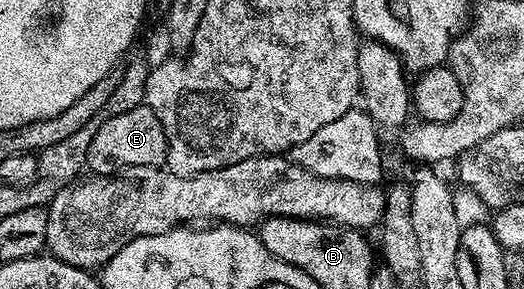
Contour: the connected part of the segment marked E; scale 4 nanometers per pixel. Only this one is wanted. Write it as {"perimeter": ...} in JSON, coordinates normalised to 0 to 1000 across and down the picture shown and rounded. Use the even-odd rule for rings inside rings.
{"perimeter":[[[279,356],[254,370],[254,384],[231,384],[231,398],[197,405],[185,439],[185,467],[170,495],[164,581],[174,599],[225,602],[250,571],[309,574],[319,550],[319,484],[307,412],[292,398]]]}

